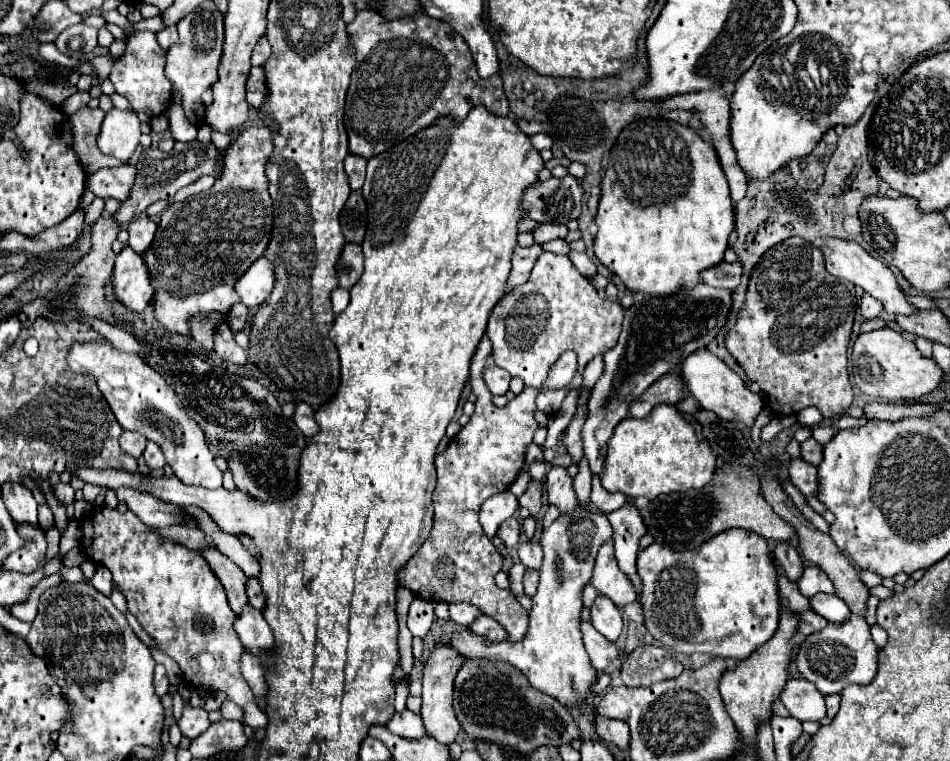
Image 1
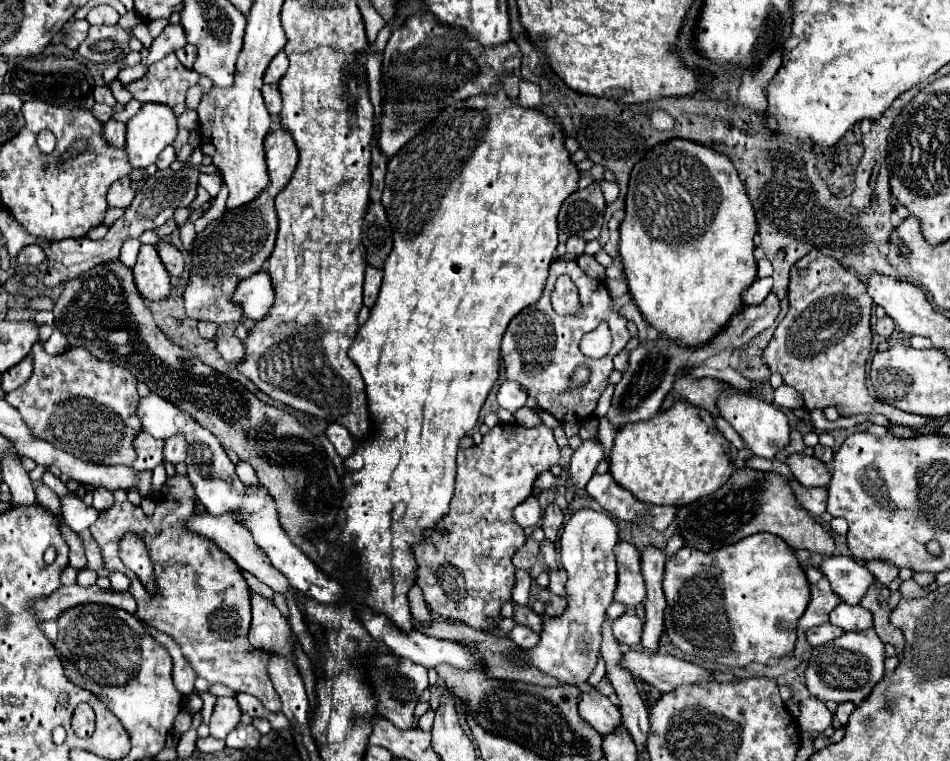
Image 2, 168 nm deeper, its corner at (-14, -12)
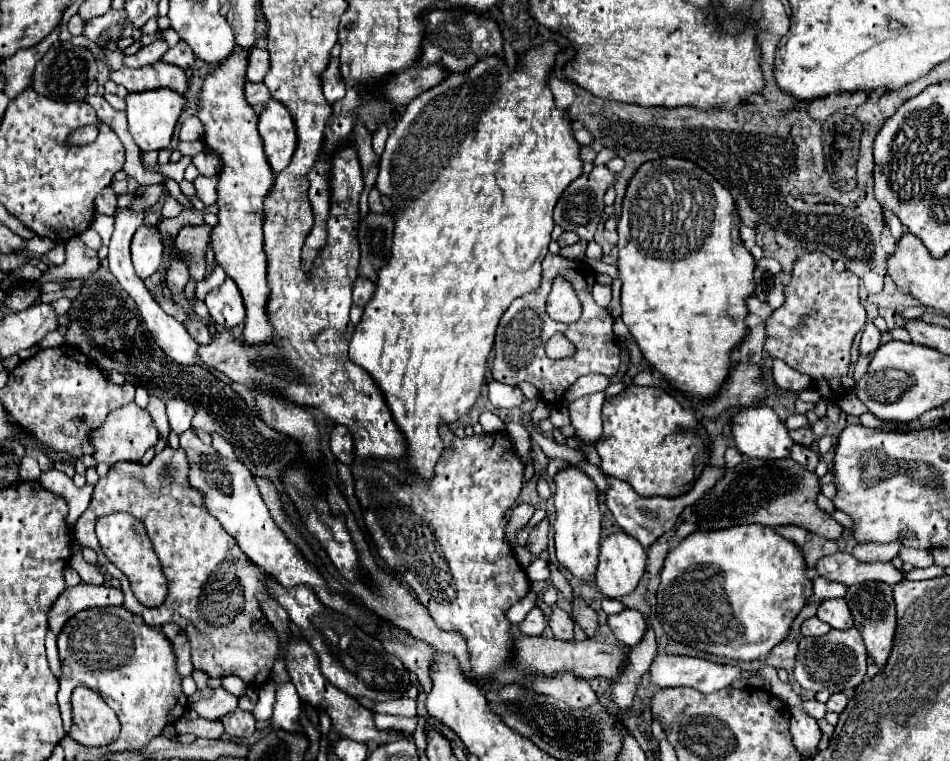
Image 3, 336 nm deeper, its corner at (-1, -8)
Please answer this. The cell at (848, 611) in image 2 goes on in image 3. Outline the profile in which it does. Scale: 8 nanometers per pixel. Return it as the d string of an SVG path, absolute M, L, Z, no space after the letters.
M827 599L819 605L817 617L829 623L833 629L849 629L853 627L853 617L849 613L845 599Z

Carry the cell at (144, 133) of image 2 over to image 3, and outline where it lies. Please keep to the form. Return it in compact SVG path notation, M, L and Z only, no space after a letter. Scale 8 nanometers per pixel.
M153 89L153 91L145 91L145 93L129 93L125 97L127 101L127 125L129 125L129 133L133 137L133 141L137 143L137 147L145 153L145 151L153 151L153 149L167 149L175 123L181 115L183 109L183 97L169 91L169 89Z

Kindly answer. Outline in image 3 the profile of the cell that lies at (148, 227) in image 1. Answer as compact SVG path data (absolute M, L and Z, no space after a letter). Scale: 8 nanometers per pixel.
M175 259L175 261L171 263L171 267L167 269L167 277L165 277L169 291L171 291L171 293L181 293L183 287L185 287L185 283L187 283L187 279L189 279L187 265L185 265L181 259Z

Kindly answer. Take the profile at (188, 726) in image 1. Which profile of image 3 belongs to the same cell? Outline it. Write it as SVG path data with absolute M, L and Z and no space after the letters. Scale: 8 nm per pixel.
M223 687L217 689L203 689L197 691L189 699L189 707L199 713L199 717L217 721L227 713L233 713L237 709L237 697L227 693Z

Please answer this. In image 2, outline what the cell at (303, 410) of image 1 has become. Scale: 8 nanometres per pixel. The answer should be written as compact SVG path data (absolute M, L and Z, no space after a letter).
M332 423L332 425L328 427L326 435L328 435L328 439L332 441L332 445L336 447L336 451L338 451L338 455L340 455L342 459L350 457L350 453L356 449L356 439L352 437L352 433L348 433L348 429L344 429L344 427L338 425L338 423Z

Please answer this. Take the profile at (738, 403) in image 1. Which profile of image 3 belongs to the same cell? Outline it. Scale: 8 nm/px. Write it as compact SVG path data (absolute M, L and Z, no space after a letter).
M765 405L747 407L731 415L731 433L737 449L755 459L785 459L793 447L787 427Z

